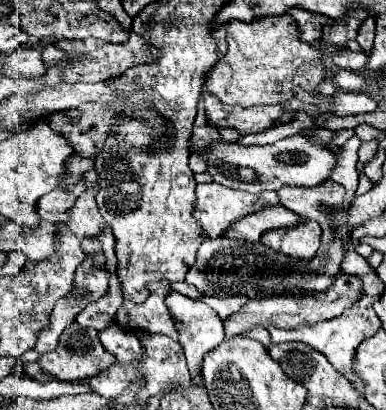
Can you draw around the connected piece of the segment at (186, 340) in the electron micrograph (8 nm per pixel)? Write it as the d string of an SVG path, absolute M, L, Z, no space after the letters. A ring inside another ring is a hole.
M177 291L169 293L167 297L167 305L169 305L169 311L173 313L173 317L177 317L181 321L181 327L179 327L179 343L183 345L185 349L185 357L187 357L187 365L189 365L189 371L191 375L195 377L195 383L197 385L203 385L201 377L197 375L199 367L201 367L201 361L205 357L205 353L209 353L209 349L217 347L223 339L225 339L225 333L223 333L223 321L217 317L217 313L205 305L203 301L199 299L189 299Z

